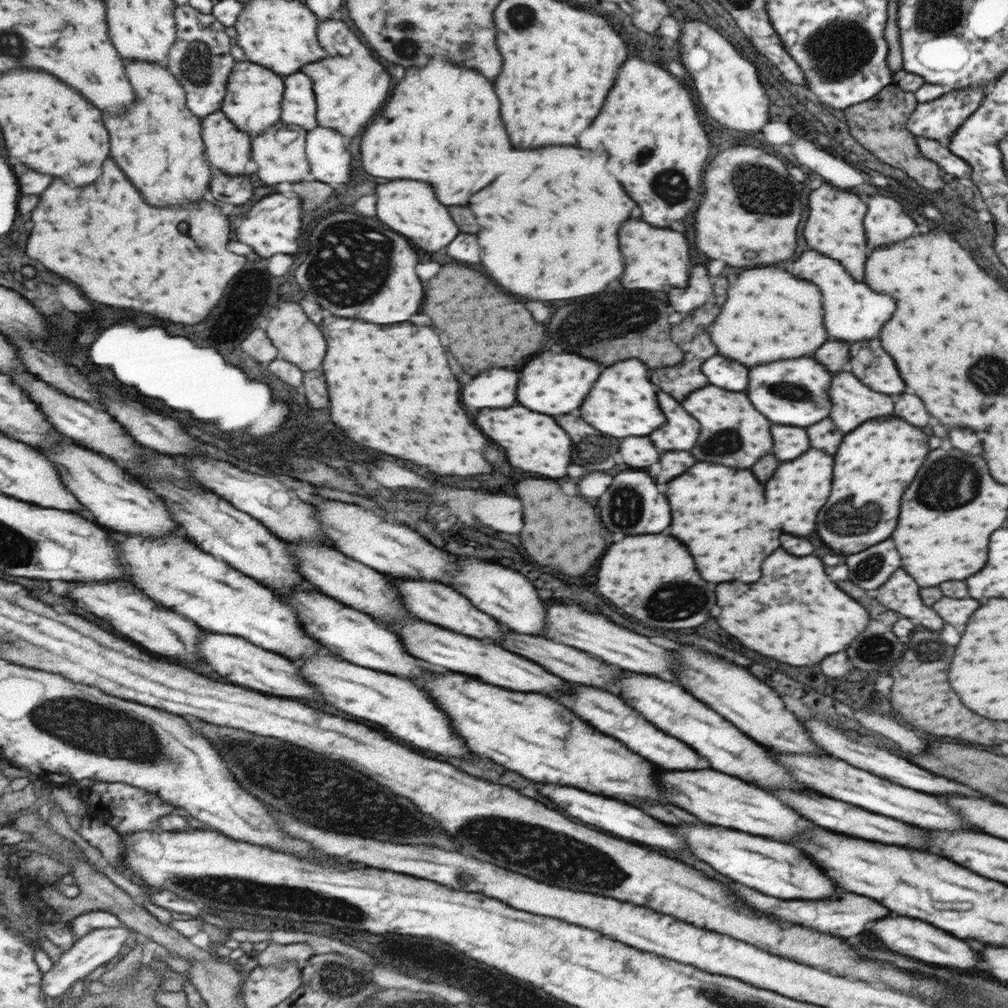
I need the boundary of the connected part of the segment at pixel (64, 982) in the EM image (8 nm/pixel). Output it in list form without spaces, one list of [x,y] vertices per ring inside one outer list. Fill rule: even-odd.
[[[109,928],[109,930],[95,930],[95,932],[87,934],[85,938],[77,940],[75,946],[67,954],[61,954],[61,960],[53,966],[53,970],[45,974],[45,978],[43,978],[43,994],[57,1002],[61,998],[61,994],[65,994],[69,988],[73,988],[73,984],[77,980],[81,982],[95,968],[99,968],[101,964],[115,958],[121,952],[121,948],[125,946],[127,938],[129,938],[129,928]]]

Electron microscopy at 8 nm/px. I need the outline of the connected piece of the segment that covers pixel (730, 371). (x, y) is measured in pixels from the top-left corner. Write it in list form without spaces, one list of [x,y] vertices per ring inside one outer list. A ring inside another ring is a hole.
[[[711,356],[711,360],[703,364],[703,372],[707,372],[707,380],[711,380],[713,386],[729,392],[743,392],[747,386],[747,368],[723,356]]]

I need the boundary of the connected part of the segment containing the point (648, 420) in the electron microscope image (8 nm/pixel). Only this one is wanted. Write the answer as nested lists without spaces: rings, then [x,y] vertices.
[[[623,360],[605,368],[603,376],[599,376],[599,384],[595,384],[595,392],[591,392],[591,400],[587,400],[579,412],[587,424],[613,438],[647,436],[665,424],[665,418],[657,408],[655,386],[647,380],[647,368],[639,360]]]

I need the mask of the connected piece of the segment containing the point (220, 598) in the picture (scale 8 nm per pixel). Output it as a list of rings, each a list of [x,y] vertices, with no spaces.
[[[115,532],[115,536],[119,536],[123,562],[133,570],[135,586],[161,604],[175,608],[189,620],[203,624],[201,628],[217,634],[243,636],[261,648],[291,656],[291,660],[325,654],[325,646],[305,632],[297,612],[289,604],[283,604],[271,588],[265,588],[243,572],[231,568],[227,562],[215,560],[215,556],[199,550],[185,538],[145,540],[129,538],[121,532]]]

